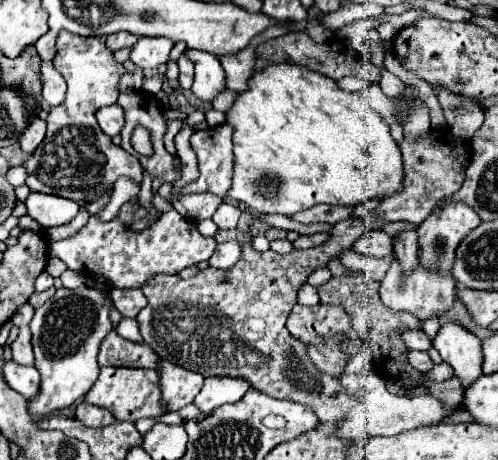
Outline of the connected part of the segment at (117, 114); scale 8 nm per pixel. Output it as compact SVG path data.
M118 104L100 108L100 110L96 112L96 118L98 118L98 124L100 124L102 132L108 134L108 136L120 134L120 130L122 130L122 126L124 126L124 112L120 110Z

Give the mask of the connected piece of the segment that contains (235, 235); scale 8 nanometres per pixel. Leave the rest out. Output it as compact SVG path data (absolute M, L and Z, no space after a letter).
M348 218L348 220L342 220L332 226L332 232L330 232L330 238L326 244L308 248L308 250L292 250L290 254L282 256L272 250L256 252L252 248L252 236L238 228L218 230L214 234L214 240L218 244L228 242L228 240L240 242L240 246L242 246L240 260L230 270L206 268L188 280L182 280L178 276L168 276L168 274L154 276L142 288L144 296L148 298L148 306L144 310L140 310L140 314L136 318L140 324L140 334L144 338L144 344L148 344L160 358L164 358L176 366L184 366L186 370L196 370L202 376L246 378L252 384L252 388L262 390L264 394L268 394L272 398L292 400L292 402L300 402L300 404L314 408L314 412L318 414L318 418L322 422L340 422L340 418L344 418L344 414L352 406L356 406L356 402L360 402L362 394L350 394L340 386L338 378L320 374L312 366L304 344L300 340L292 338L290 332L286 330L286 318L288 318L292 306L296 304L298 288L302 284L306 284L310 272L314 272L316 268L328 266L328 262L332 258L340 258L348 248L352 248L356 238L360 238L364 232L366 232L364 220Z

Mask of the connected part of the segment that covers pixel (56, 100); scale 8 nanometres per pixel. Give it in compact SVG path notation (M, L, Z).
M42 62L42 98L50 106L58 106L64 102L66 96L66 82L56 72L52 62Z

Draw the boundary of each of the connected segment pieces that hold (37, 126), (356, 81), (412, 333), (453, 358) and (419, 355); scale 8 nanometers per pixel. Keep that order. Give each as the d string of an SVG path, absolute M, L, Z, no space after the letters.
M34 118L30 122L30 126L24 130L24 134L20 136L20 146L26 154L34 154L34 150L40 146L40 142L46 136L46 122L42 118Z
M348 76L348 78L342 78L340 82L336 82L340 86L340 90L346 90L346 92L358 92L360 88L366 88L368 82L362 80L362 78L354 78L354 76Z
M416 328L416 330L400 330L400 336L404 340L404 344L410 348L410 350L430 350L430 342L428 342L428 336Z
M444 324L434 338L434 348L442 360L452 366L464 390L482 376L482 342L460 324Z
M410 352L408 362L418 372L428 372L432 368L432 360L430 360L430 356L426 352Z

